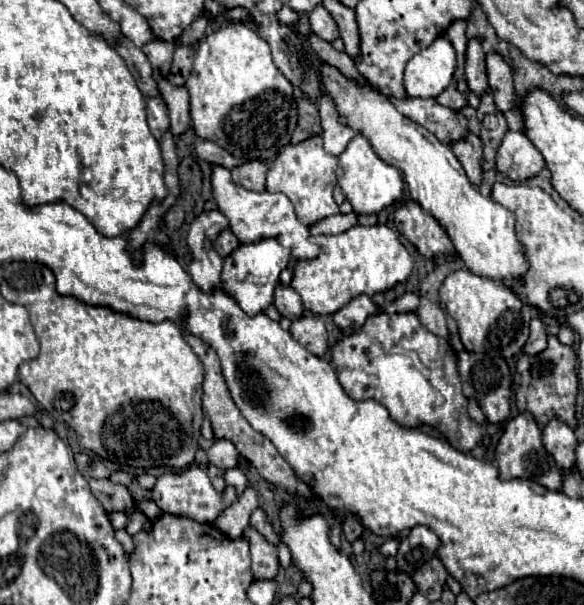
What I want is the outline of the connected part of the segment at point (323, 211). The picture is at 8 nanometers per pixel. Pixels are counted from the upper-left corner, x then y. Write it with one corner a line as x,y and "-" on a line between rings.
312,136
296,146
288,144
278,154
272,168
268,170
266,190
286,194
294,204
298,220
306,226
314,226
322,218
328,218
340,212
338,204
332,198
332,188
336,184
336,168
338,168
338,158
324,150
322,136

